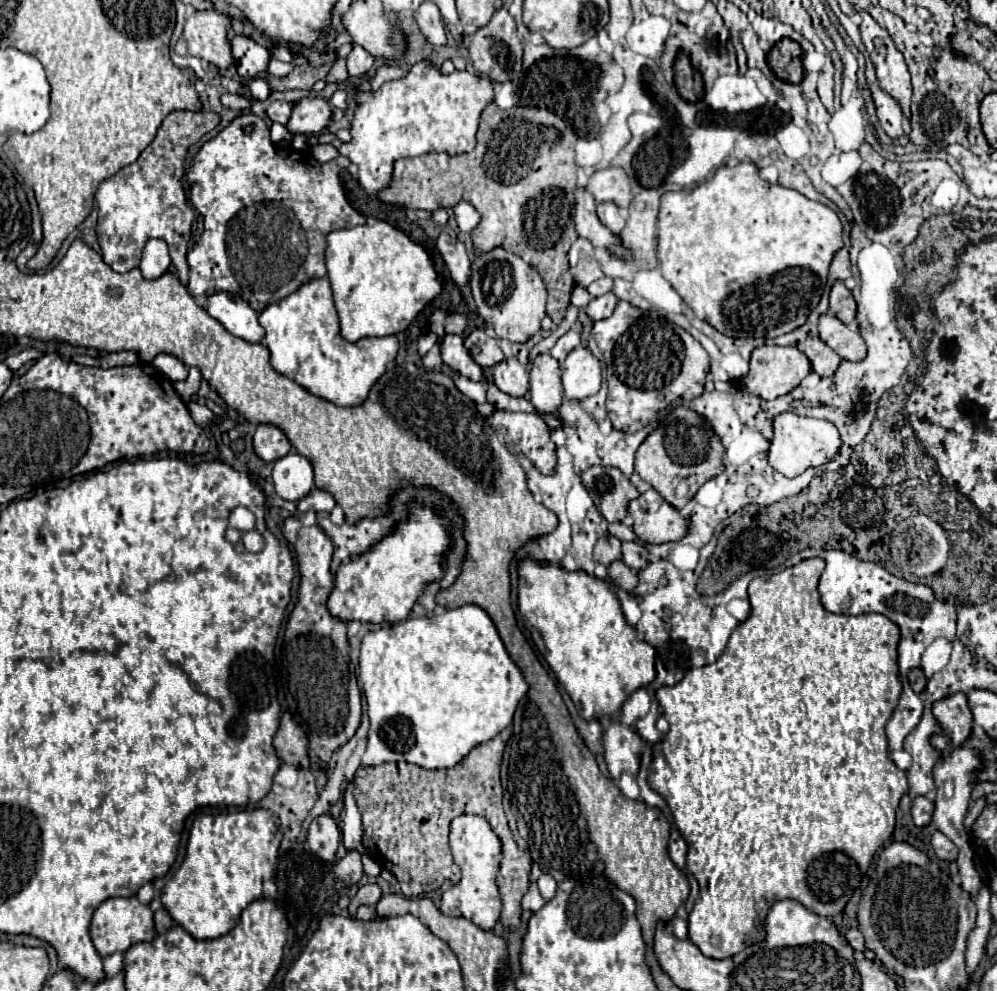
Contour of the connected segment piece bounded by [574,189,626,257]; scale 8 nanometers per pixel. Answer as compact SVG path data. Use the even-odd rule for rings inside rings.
M574 189L574 225L580 237L592 241L594 247L604 247L616 255L626 255L626 249L618 245L618 237L610 233L596 217L596 203L592 203L592 195L586 189Z

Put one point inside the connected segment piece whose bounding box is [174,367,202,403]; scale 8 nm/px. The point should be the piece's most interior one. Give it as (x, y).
(188, 388)

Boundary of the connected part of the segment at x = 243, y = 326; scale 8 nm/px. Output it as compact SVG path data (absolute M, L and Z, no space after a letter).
M214 293L208 297L206 311L232 335L248 343L260 343L264 337L264 329L258 323L258 313L242 297L234 297L232 293Z

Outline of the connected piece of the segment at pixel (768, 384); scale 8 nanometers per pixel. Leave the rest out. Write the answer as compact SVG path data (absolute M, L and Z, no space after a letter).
M760 345L750 355L750 371L744 377L746 389L762 399L776 399L778 395L790 393L800 381L810 373L808 357L796 347L780 347L780 345Z

